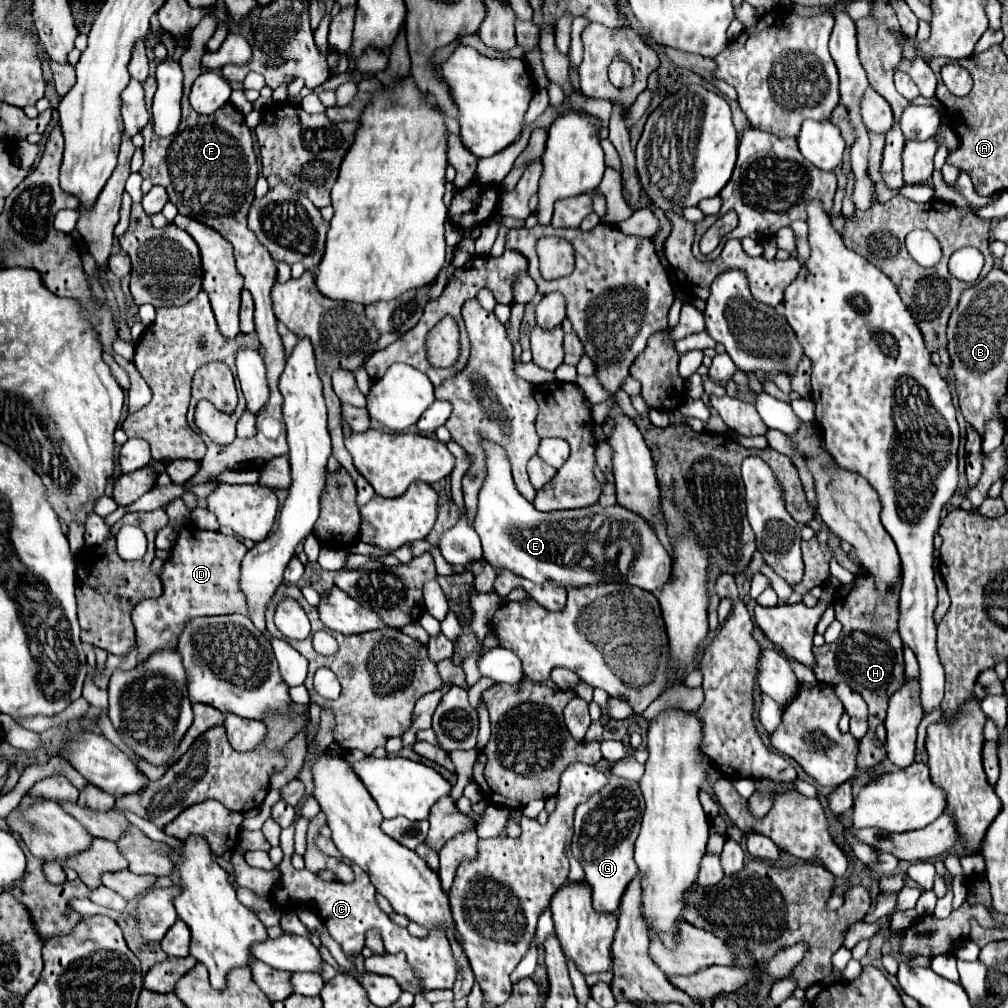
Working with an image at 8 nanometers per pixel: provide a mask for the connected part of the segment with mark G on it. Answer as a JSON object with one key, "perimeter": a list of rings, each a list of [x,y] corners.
{"perimeter":[[[611,776],[609,784],[601,792],[593,794],[585,804],[577,806],[571,850],[585,870],[585,880],[591,886],[593,908],[597,912],[617,912],[625,886],[629,886],[629,882],[637,876],[633,844],[641,828],[643,810],[645,800],[641,796],[639,784],[617,776]]]}

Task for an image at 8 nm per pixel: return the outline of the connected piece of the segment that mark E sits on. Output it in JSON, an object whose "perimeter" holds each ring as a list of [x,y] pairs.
{"perimeter":[[[483,442],[483,450],[487,456],[487,474],[483,486],[479,490],[477,514],[473,520],[473,528],[483,544],[483,558],[493,566],[497,574],[509,570],[517,576],[523,576],[535,584],[543,584],[545,580],[553,580],[559,586],[587,586],[587,584],[603,584],[603,582],[619,582],[639,586],[647,592],[659,590],[671,576],[671,558],[667,550],[661,546],[651,526],[631,510],[623,506],[603,508],[601,504],[593,504],[589,508],[577,510],[555,510],[555,512],[539,512],[531,502],[527,502],[513,484],[511,466],[505,450],[495,442]]]}

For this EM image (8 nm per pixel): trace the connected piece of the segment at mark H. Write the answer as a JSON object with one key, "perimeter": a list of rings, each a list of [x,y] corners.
{"perimeter":[[[861,574],[855,578],[849,592],[845,592],[839,606],[835,606],[835,618],[843,624],[841,636],[833,644],[813,648],[815,666],[811,666],[811,670],[819,682],[847,682],[867,702],[869,732],[859,742],[857,766],[875,768],[875,764],[879,764],[887,756],[885,746],[881,746],[881,742],[875,736],[875,728],[877,724],[885,722],[889,696],[895,690],[899,690],[905,682],[903,642],[897,634],[897,590],[889,590],[889,598],[881,598],[877,594],[873,576]]]}

